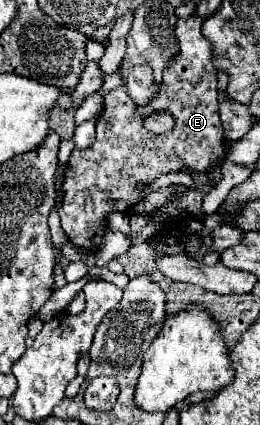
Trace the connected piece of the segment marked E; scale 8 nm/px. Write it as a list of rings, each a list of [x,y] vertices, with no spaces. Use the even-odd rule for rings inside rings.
[[[190,16],[186,20],[178,20],[176,24],[176,38],[180,52],[170,66],[164,70],[164,80],[160,86],[158,96],[148,106],[136,106],[132,98],[126,94],[124,86],[114,88],[104,96],[104,110],[96,122],[96,142],[86,148],[74,148],[70,154],[68,166],[64,170],[64,188],[68,188],[68,194],[64,194],[62,208],[58,210],[62,228],[70,242],[82,250],[94,252],[98,244],[102,244],[102,238],[108,228],[108,214],[110,212],[130,212],[132,206],[136,206],[142,196],[140,188],[150,186],[158,176],[162,174],[176,174],[176,172],[202,172],[206,174],[210,168],[218,166],[226,158],[226,142],[224,132],[220,124],[220,112],[218,112],[218,90],[216,90],[216,68],[212,66],[212,46],[206,38],[202,38],[200,32],[202,18]],[[152,112],[170,112],[174,116],[174,128],[166,134],[154,134],[142,126],[142,120]]]

